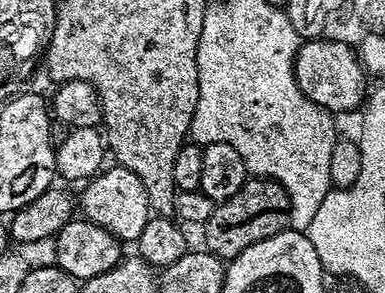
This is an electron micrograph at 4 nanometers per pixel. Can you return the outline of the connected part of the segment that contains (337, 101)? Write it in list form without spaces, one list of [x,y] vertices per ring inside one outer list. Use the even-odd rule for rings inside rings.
[[[315,37],[303,42],[294,62],[294,76],[302,92],[316,105],[331,113],[357,112],[368,95],[368,74],[359,59],[359,52],[353,46],[341,44],[340,41]]]

